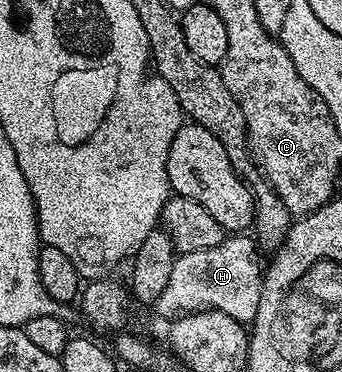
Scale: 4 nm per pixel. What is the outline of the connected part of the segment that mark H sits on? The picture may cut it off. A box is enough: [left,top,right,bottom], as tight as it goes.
[152,234,264,322]

